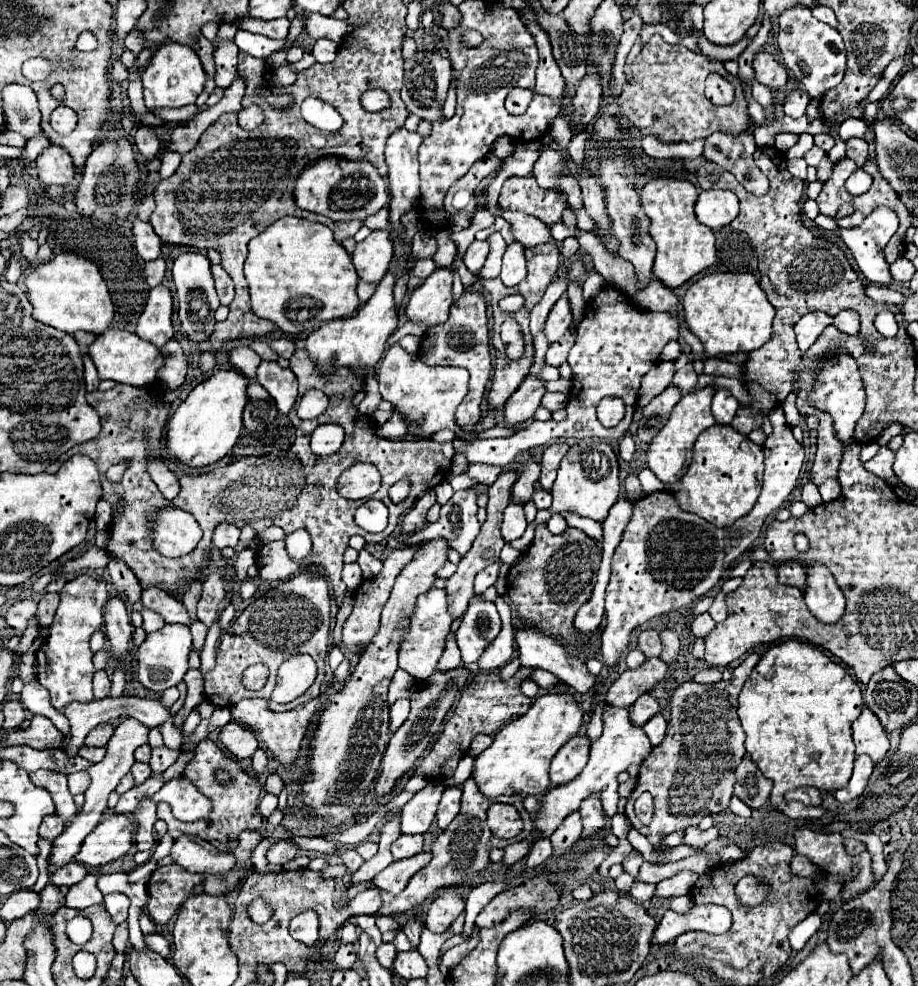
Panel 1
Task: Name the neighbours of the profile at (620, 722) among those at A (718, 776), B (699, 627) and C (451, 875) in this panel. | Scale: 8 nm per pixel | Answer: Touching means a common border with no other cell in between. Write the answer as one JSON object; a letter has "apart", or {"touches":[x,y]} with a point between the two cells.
{"A":{"touches":[646,757]},"B":"apart","C":{"touches":[532,827]}}

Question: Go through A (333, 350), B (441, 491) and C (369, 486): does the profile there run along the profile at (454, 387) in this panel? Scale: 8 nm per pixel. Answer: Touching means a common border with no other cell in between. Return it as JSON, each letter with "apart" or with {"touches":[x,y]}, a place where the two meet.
{"A":{"touches":[376,376]},"B":"apart","C":"apart"}

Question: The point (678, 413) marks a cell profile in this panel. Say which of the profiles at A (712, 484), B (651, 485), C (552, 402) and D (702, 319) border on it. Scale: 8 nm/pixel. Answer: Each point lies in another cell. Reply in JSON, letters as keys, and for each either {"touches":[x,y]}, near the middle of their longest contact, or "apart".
{"A":{"touches":[701,432]},"B":{"touches":[655,474]},"C":"apart","D":"apart"}

